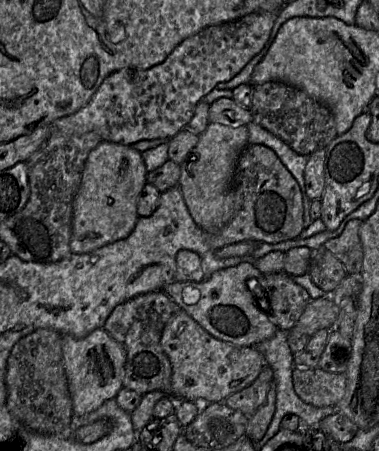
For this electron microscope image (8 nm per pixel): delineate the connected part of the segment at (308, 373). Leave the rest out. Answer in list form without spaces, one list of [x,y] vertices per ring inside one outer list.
[[[295,367],[293,385],[305,403],[316,407],[336,406],[343,398],[347,378],[343,373],[330,373],[320,368]]]

